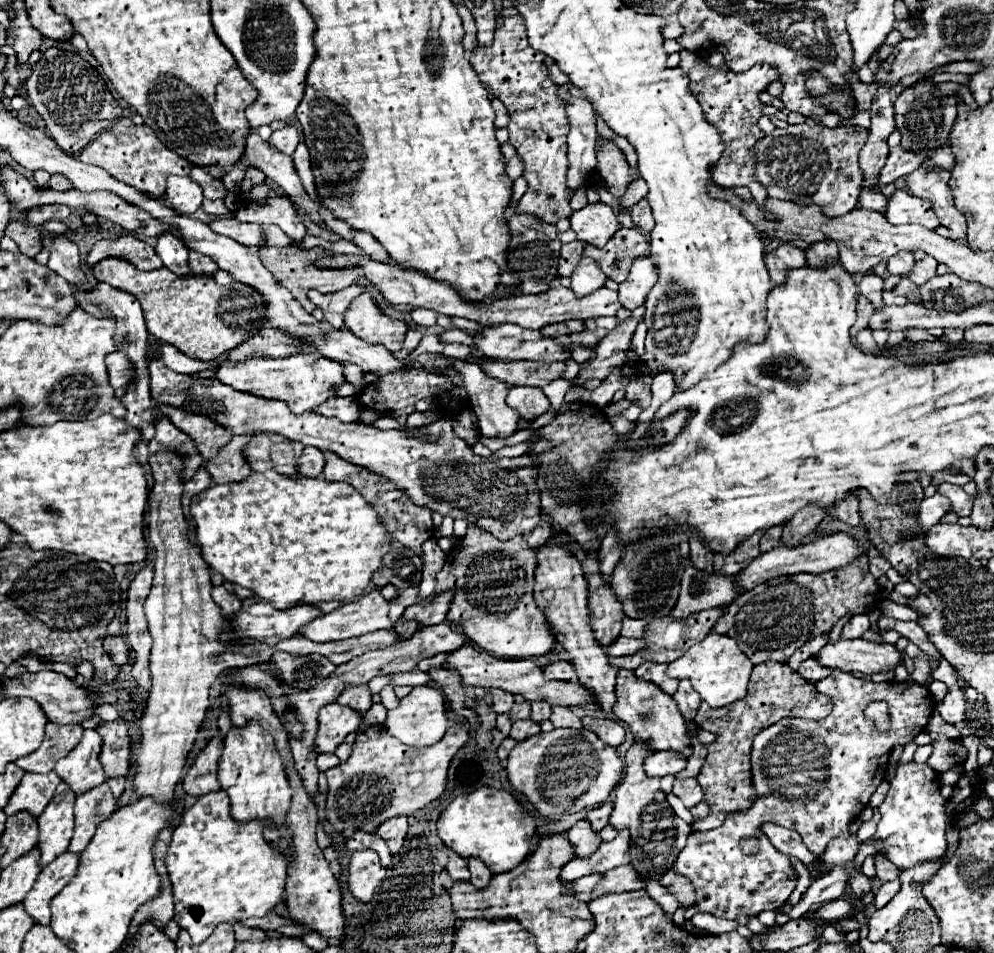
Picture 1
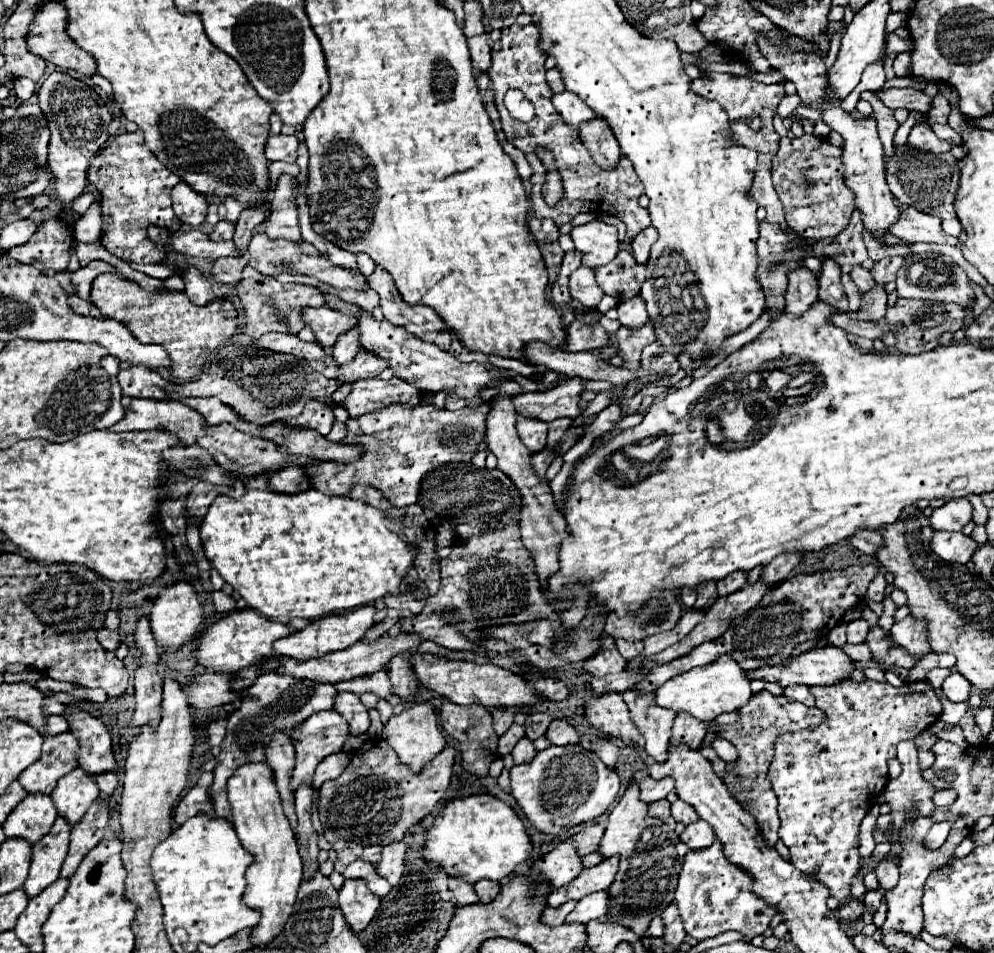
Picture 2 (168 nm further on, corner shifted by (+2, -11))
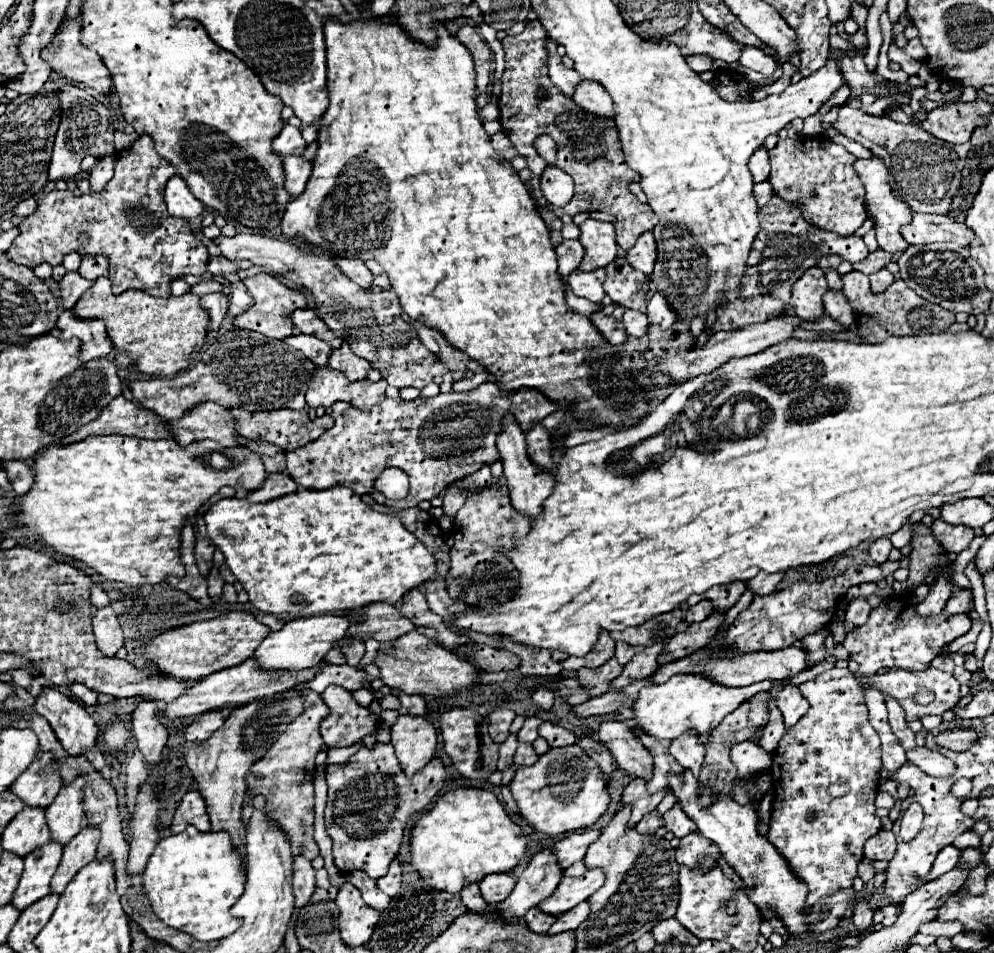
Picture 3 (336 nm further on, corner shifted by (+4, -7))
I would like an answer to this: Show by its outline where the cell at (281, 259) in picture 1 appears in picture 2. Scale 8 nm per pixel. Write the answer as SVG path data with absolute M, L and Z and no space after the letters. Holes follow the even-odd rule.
M246 266L242 272L242 284L238 286L238 298L244 310L242 332L254 340L268 332L286 332L286 334L296 332L298 334L304 328L302 310L306 306L316 308L324 304L324 294L320 294L318 288L304 286L304 284L282 284L270 276L260 274L258 270L250 266Z

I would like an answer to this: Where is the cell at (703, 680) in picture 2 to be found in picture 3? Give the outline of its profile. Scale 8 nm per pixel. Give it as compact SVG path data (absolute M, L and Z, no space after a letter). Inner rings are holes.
M676 674L666 684L652 684L642 688L632 710L638 728L642 728L644 732L656 738L674 740L676 736L680 736L690 728L694 728L700 734L708 732L710 728L716 728L726 714L734 712L744 700L748 700L750 696L762 690L768 690L766 682L758 682L742 688L730 688L716 684L712 678L706 678L704 674Z

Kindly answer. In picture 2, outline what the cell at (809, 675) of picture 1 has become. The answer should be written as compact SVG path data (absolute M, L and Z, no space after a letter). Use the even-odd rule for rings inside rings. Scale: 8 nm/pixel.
M788 686L784 688L784 696L788 696L788 700L796 700L802 702L804 706L814 706L814 696L810 694L808 686Z

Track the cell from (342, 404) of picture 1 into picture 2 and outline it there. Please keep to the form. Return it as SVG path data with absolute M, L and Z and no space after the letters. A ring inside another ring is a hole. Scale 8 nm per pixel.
M310 400L302 414L300 416L294 416L294 418L286 418L286 420L280 420L282 424L286 426L298 426L298 428L310 428L310 430L316 430L318 434L326 436L330 430L332 430L332 424L334 424L334 414L328 406L324 406L322 402L316 402L316 400Z

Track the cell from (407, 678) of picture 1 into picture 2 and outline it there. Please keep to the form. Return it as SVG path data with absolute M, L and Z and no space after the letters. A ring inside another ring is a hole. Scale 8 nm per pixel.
M376 670L368 676L358 676L354 680L346 680L334 686L338 692L342 690L350 690L354 694L364 694L364 692L374 692L380 698L386 698L392 694L392 684L388 680L388 674L384 670Z

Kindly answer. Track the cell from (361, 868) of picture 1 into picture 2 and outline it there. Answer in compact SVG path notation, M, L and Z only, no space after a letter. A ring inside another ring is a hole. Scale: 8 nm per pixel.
M346 880L340 890L338 902L346 924L354 934L362 932L370 924L380 906L380 898L368 890L364 880Z

